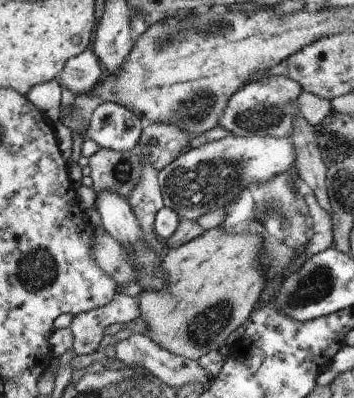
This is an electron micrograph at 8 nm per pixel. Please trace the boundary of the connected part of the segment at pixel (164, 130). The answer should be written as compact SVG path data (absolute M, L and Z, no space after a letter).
M144 123L136 145L141 161L157 172L178 157L181 148L190 143L190 136L166 123Z

